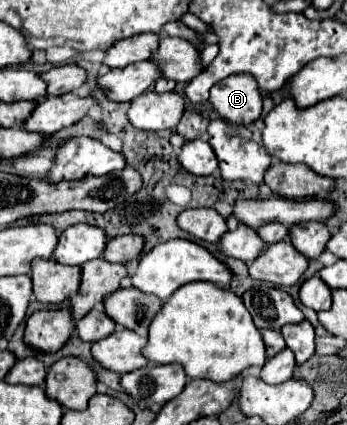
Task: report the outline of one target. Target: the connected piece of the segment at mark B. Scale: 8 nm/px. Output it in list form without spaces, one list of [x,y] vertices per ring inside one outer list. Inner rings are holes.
[[[229,75],[213,87],[209,103],[235,125],[251,125],[261,115],[261,93],[251,75]]]

